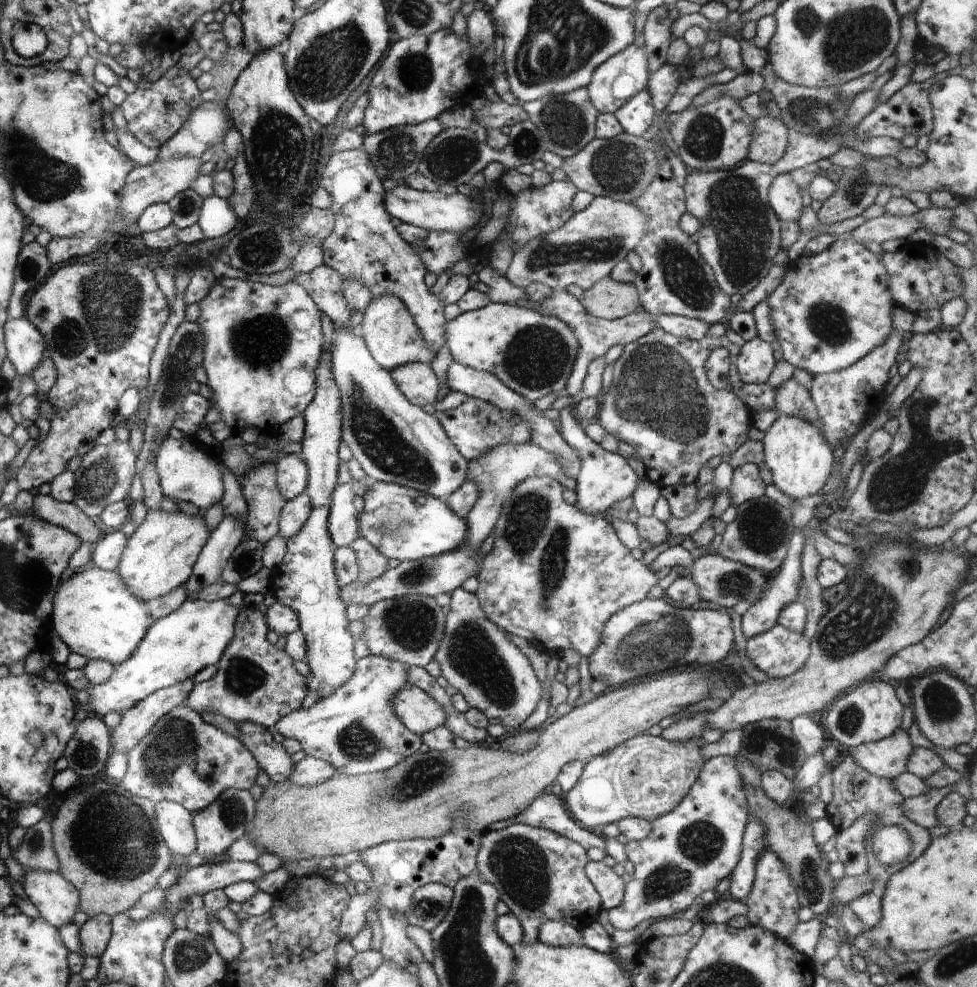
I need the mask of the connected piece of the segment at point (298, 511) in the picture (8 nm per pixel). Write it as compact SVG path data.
M305 492L292 500L285 501L279 516L279 535L288 540L298 534L308 520L312 509L310 497Z

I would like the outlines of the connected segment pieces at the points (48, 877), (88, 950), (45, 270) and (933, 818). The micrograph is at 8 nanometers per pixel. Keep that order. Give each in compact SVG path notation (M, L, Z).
M28 871L22 885L46 922L57 927L72 921L80 904L80 891L58 871Z
M99 914L87 920L79 929L84 957L99 957L106 950L111 937L111 917Z
M35 240L27 242L20 248L18 264L16 264L16 282L8 308L8 318L15 319L24 314L28 298L34 291L56 272L56 267L50 266L47 247L40 246Z
M948 787L930 789L916 798L905 799L903 802L905 815L924 828L936 828L940 825L937 817L938 803L950 792L952 789Z

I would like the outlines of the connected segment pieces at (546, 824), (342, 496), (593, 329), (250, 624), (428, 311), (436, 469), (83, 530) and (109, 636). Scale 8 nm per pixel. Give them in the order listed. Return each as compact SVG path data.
M540 793L532 804L512 820L496 821L487 830L495 831L506 828L512 823L520 823L551 830L556 834L566 836L577 842L586 850L589 848L606 848L605 838L597 830L589 830L576 822L571 814L566 812L564 804L560 801L561 796Z
M351 479L349 482L337 484L332 491L332 502L328 517L328 530L337 547L350 547L359 537L358 512L354 508L354 496L361 495L369 483L361 483Z
M553 289L553 293L548 298L543 301L534 301L533 305L540 308L540 314L543 312L546 316L558 317L575 331L579 347L572 372L564 388L564 393L572 397L583 389L583 382L590 362L599 356L604 356L606 351L610 350L610 347L614 345L620 343L627 345L631 342L638 342L638 338L642 338L656 327L653 316L650 316L648 312L644 312L644 310L631 312L625 317L613 321L592 316L589 312L586 312L582 303L573 294L570 294L567 289Z
M242 606L236 615L232 640L228 643L218 661L216 675L194 686L185 704L199 714L202 711L208 711L221 714L224 718L235 723L253 722L266 728L275 726L282 717L298 710L302 706L302 701L306 698L308 691L307 677L303 677L296 671L293 658L285 650L279 650L268 641L266 637L268 631L265 614L260 609Z
M362 148L333 152L325 165L319 186L330 194L330 209L335 216L332 232L320 242L323 264L338 272L344 283L360 279L368 284L373 296L382 293L397 296L411 312L426 344L437 354L446 344L446 305L428 291L424 283L427 273L425 264L392 225L392 216L383 205L385 188L368 152Z
M335 329L331 345L331 369L341 392L341 442L350 448L353 458L371 481L396 483L447 502L447 498L467 480L468 461L446 436L444 427L434 414L411 403L394 384L390 373L372 358L360 332Z
M35 491L32 514L46 522L73 531L84 542L97 543L102 537L95 521L88 518L73 502L61 503L50 495Z
M89 565L79 573L69 574L54 597L52 629L72 653L87 659L103 660L112 666L130 658L149 629L149 611L116 571L105 571Z

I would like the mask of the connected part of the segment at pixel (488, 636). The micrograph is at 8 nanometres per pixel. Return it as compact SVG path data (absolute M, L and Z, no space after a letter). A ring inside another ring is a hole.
M458 587L450 594L450 598L451 605L447 609L445 631L435 654L436 662L440 664L441 675L464 696L469 708L484 712L490 720L502 720L502 725L508 730L520 728L538 706L543 693L542 683L538 680L529 658L507 637L506 632L489 620L474 593Z

